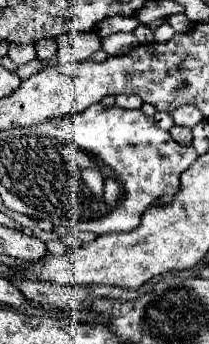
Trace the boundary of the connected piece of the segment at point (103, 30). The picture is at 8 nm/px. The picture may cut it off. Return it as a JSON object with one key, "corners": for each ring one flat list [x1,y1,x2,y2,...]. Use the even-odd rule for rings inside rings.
{"corners":[[114,16,114,18,106,18,98,24,96,32,100,38,106,38,110,34,116,32,134,32,138,28,138,18,122,18,122,16]]}

